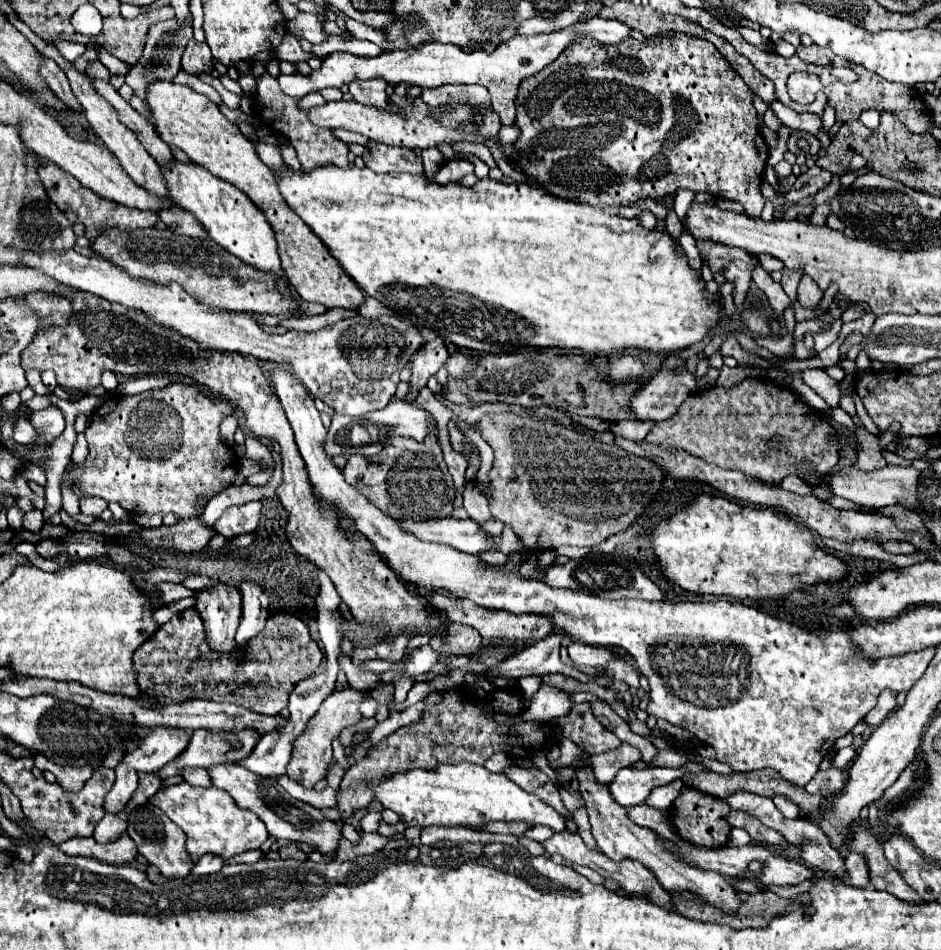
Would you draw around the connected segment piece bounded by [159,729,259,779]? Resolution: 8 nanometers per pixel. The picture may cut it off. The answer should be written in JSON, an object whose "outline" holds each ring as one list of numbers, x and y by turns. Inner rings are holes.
{"outline":[[197,729,191,735,189,749,185,749,185,753,181,753,181,757,175,757,173,761,169,761,169,765,165,765,165,769,159,771,159,777,167,779,173,775,181,775,185,767,209,769,209,767,221,765,225,761,239,761,253,751,257,739,259,739,259,735,251,729,245,729,239,733,225,733,225,731,215,733,215,731,207,731,207,729],[227,741,231,741,231,743,241,741,243,747,235,749]]}

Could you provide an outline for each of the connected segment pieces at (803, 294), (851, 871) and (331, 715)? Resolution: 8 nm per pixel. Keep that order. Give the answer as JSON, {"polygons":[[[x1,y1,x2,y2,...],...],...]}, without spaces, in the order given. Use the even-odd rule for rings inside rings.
{"polygons":[[[807,275,801,277,799,281,799,287,797,287,797,301,801,307,807,307,807,309,815,309,819,305,823,297,823,291,815,285,813,279,809,279]],[[847,853,845,857,845,877,837,877,845,885,853,887,869,887,869,873,863,857,859,853]],[[347,685,345,689,341,691,333,691,325,701,323,705,319,707,319,711,315,713,315,717,309,721,307,729,295,739,293,743,293,757,287,765,287,775,297,781,299,785,305,785,305,787,315,787,315,783,319,783,321,779,325,779,327,775,327,767,331,765,333,761,333,749,331,749,331,743,333,739,345,729,345,727,351,727,355,723,359,723,363,719,361,711,359,711,359,705,367,699,367,691,359,691,359,689,353,689,351,685]]]}

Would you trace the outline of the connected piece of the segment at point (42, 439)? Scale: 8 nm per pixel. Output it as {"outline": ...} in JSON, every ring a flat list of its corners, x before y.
{"outline":[[57,407,35,411,29,419,33,421,33,427,37,431,37,439,35,443,31,443,31,447,49,447,65,429,63,413]]}

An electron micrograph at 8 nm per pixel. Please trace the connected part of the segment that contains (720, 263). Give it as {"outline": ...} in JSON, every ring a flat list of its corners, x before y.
{"outline":[[697,241,697,247,701,251,701,257,709,261,711,271,719,271,721,275,727,277,727,281,735,283,733,299,737,307,743,307,745,303,743,289,745,291,749,289,751,273,759,265,759,259,743,249,725,247,713,241]]}

